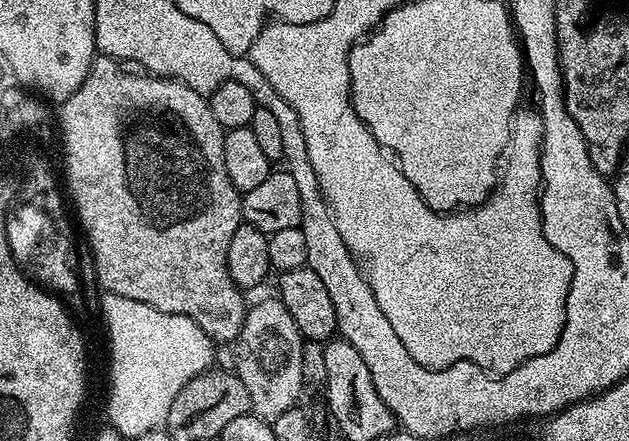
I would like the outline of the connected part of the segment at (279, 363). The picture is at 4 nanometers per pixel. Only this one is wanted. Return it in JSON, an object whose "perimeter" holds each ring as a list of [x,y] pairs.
{"perimeter":[[[268,298],[249,307],[245,313],[242,330],[236,337],[233,347],[235,347],[234,371],[250,393],[251,415],[272,423],[283,411],[299,403],[298,398],[302,392],[304,380],[304,347],[306,344],[294,323],[294,318],[290,317],[290,312],[278,298]]]}

